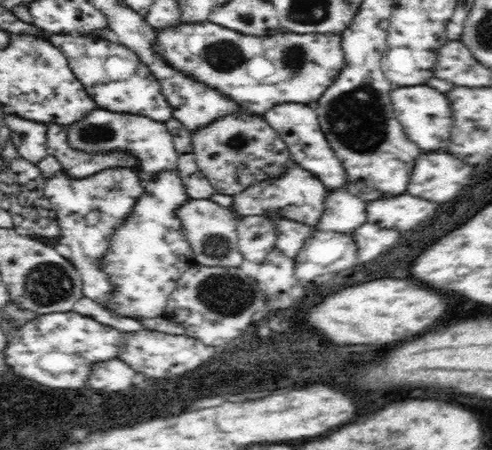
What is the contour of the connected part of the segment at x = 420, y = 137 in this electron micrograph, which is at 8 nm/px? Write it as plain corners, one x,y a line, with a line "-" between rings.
406,86
406,88
396,87
396,90
390,94
390,98
394,104
394,114
402,122
408,138
412,136
414,142
418,142
422,148
428,150
446,146
444,140
450,136
450,124
454,124
450,100
446,98
446,94
430,86

